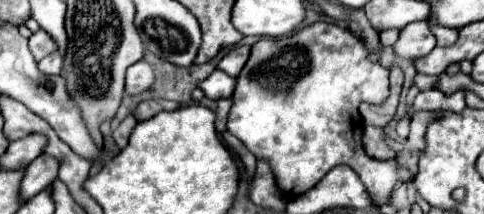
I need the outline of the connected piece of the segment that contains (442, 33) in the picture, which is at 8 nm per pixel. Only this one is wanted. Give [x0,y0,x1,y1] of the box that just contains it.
[430,20,458,46]

